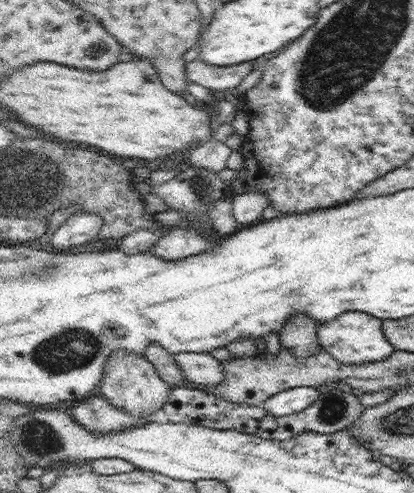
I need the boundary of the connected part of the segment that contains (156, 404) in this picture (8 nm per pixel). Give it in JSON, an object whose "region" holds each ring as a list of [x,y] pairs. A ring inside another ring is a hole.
{"region":[[[121,349],[109,359],[100,393],[120,409],[142,417],[161,410],[169,402],[169,396],[173,390],[171,384],[162,377],[159,369],[147,356]]]}

